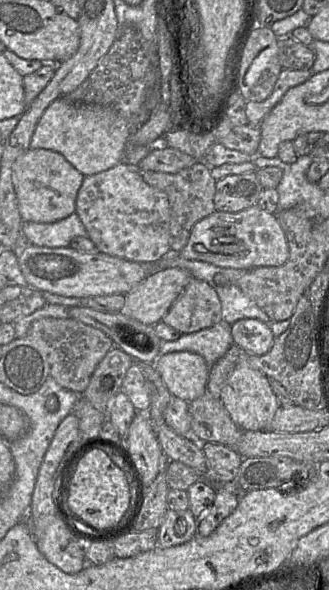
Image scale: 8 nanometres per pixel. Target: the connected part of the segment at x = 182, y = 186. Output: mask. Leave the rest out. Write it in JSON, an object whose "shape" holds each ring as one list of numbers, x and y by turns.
{"shape":[[201,160,177,173,143,171,142,176,148,184,166,193,170,205,171,249,182,250,196,223,216,210,214,195,217,181,211,176,211,169]]}

